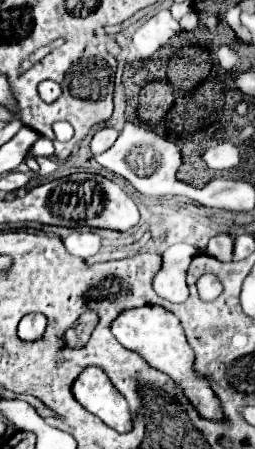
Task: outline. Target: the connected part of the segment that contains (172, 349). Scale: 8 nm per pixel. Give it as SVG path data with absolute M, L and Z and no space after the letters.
M141 306L123 310L111 324L111 332L127 350L137 352L141 358L152 367L168 374L181 388L181 392L187 396L187 400L193 404L193 408L201 414L201 418L225 422L227 418L221 412L221 404L217 394L211 390L211 384L205 376L195 372L195 352L191 350L181 322L163 306Z

